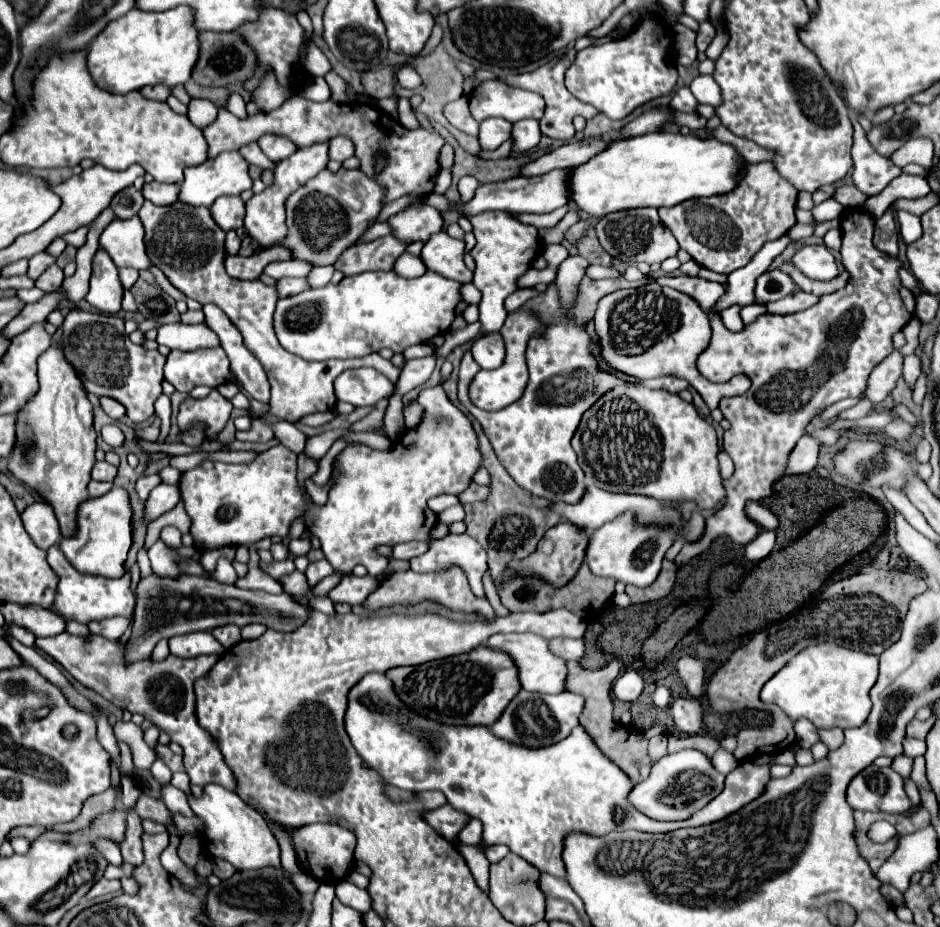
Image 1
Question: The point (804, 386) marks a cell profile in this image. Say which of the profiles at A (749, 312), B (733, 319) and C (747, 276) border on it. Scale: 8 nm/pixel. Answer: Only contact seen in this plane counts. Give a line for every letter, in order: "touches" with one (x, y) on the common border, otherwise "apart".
A: touches (755, 318)
B: touches (727, 327)
C: touches (719, 299)

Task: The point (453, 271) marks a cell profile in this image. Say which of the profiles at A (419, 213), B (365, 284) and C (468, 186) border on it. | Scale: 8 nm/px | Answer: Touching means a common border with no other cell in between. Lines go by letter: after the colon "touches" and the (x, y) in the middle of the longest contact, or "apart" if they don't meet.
A: touches (433, 234)
B: touches (445, 277)
C: apart

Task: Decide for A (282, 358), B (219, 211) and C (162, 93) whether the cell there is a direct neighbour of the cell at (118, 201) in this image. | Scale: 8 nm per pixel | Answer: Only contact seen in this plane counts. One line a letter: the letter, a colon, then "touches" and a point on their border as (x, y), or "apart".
A: touches (140, 207)
B: apart
C: apart

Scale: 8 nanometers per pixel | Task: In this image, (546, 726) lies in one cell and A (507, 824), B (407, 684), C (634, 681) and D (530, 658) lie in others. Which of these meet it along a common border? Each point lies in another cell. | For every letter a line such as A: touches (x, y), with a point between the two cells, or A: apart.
A: touches (528, 747)
B: touches (504, 709)
C: apart
D: touches (541, 692)

